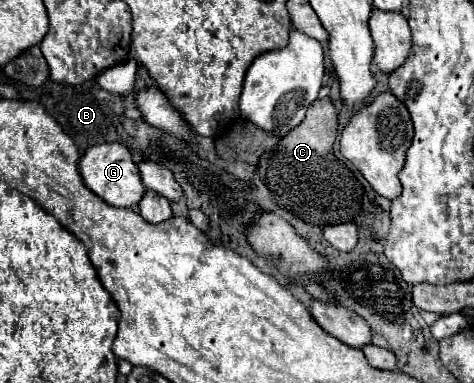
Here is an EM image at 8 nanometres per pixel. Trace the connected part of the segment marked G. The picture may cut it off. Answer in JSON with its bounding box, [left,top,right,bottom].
[78,144,146,208]

